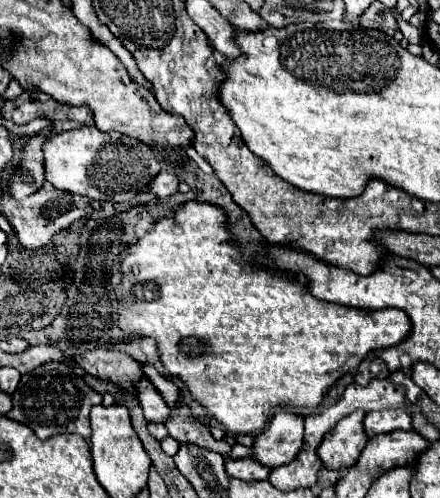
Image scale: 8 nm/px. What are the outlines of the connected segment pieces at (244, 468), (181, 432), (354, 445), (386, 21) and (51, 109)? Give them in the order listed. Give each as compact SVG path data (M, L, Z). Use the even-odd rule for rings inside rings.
M244 457L244 459L228 459L226 461L226 473L230 477L242 479L242 481L262 481L268 479L270 467L256 463L254 457Z
M186 409L172 411L172 419L166 421L166 429L180 445L196 445L196 447L208 447L216 453L222 453L222 457L228 457L230 445L226 441L214 441L214 437L208 433L206 425L192 421Z
M354 411L338 421L338 425L322 439L318 447L318 457L328 469L342 469L356 463L360 451L364 449L368 435L364 431L362 411Z
M374 1L366 13L360 15L360 25L366 29L378 29L384 31L386 35L394 35L398 31L394 15L388 7L382 7L380 1Z
M24 91L20 97L6 101L2 107L2 115L4 115L4 119L8 119L16 125L30 123L32 119L38 119L38 117L46 117L50 121L70 119L70 121L78 121L78 123L92 123L90 107L62 105L42 91Z

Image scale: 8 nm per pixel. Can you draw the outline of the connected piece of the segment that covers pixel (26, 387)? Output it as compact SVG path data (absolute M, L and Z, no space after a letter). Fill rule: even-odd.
M44 363L36 371L22 375L18 389L12 395L14 407L8 413L10 419L28 425L40 439L48 439L60 433L76 433L84 439L90 439L88 413L92 405L102 403L102 395L92 391L82 377L74 377L72 369L66 363Z

